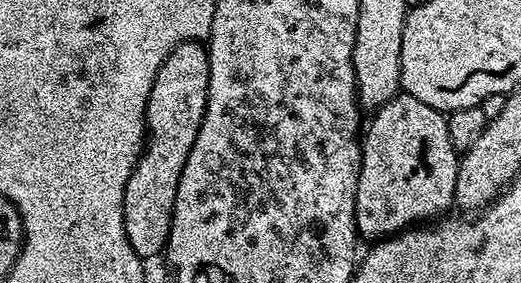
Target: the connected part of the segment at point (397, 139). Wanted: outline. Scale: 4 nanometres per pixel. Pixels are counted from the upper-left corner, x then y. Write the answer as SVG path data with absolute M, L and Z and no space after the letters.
M397 94L396 96L391 99L387 104L382 104L381 107L377 109L377 111L374 113L375 116L371 120L371 125L368 126L366 125L365 128L365 135L362 137L361 140L361 147L363 150L363 161L361 161L361 170L359 171L359 181L357 182L357 194L355 195L355 226L358 232L358 235L360 237L363 236L375 236L371 238L386 238L392 234L398 234L404 230L410 229L412 226L418 225L420 222L427 222L430 220L427 220L430 218L430 216L435 216L438 217L440 214L438 212L443 212L446 210L447 207L452 207L453 201L455 199L455 179L458 178L459 176L459 162L460 162L460 157L457 155L457 149L454 146L454 143L451 141L451 136L450 136L450 130L448 128L448 117L444 115L444 113L437 111L433 106L429 106L425 102L421 102L417 98L410 96L408 94Z

